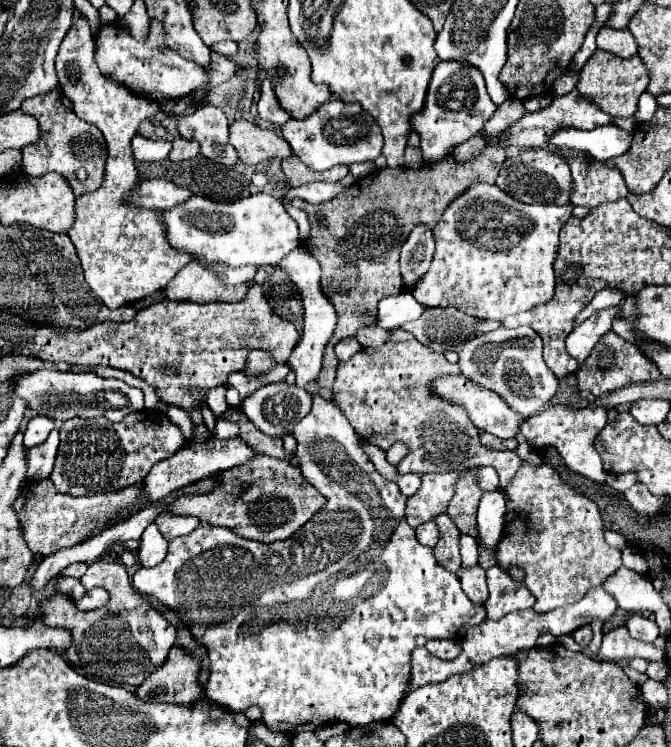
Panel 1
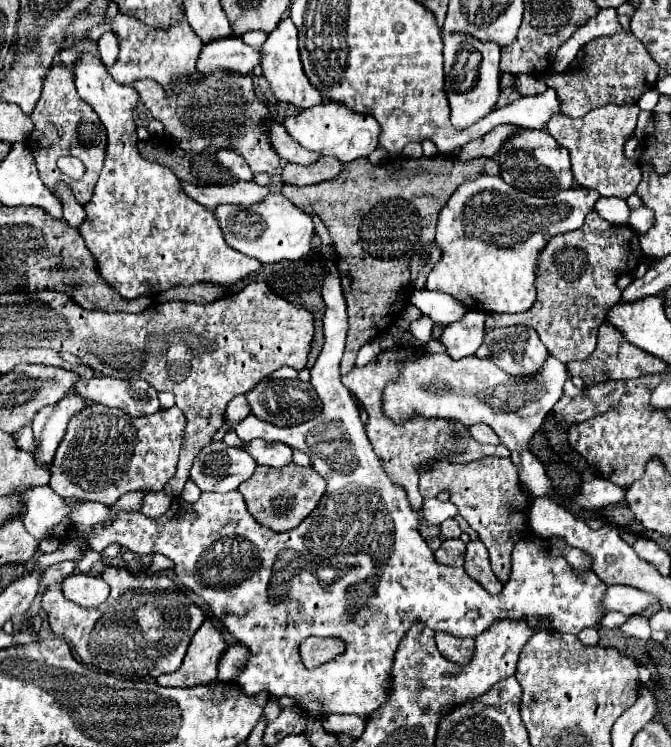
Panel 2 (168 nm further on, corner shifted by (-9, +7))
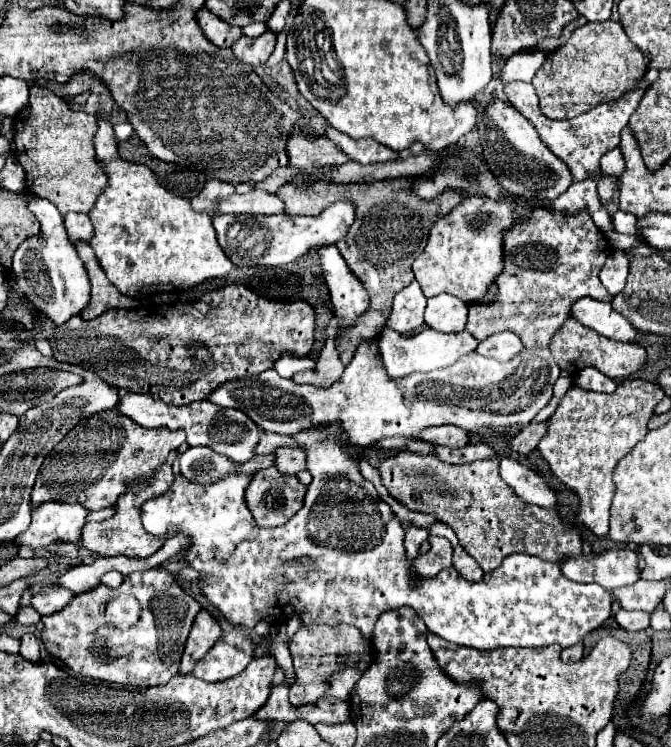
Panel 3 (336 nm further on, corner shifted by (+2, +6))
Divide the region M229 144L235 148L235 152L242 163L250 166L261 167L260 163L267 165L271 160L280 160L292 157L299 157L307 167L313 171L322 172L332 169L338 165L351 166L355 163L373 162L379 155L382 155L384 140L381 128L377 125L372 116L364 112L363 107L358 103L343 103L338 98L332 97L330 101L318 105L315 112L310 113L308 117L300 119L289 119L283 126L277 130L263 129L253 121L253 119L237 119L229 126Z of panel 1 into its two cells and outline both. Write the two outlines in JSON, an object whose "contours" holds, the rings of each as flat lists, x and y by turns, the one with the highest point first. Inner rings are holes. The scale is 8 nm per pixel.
{"contours":[[[334,97,318,105,308,117,289,119,278,127,278,131,294,155,317,172,328,171,338,165,373,162,382,155,384,145,381,128,372,116,364,112,361,105,343,103]],[[237,119,229,126,228,130,229,144,235,148,239,160,246,165,257,166,259,168,261,167,260,163,264,163,263,166,265,166,271,160,283,162,284,159,294,155,287,141,280,136,279,131,263,129,253,119]]]}

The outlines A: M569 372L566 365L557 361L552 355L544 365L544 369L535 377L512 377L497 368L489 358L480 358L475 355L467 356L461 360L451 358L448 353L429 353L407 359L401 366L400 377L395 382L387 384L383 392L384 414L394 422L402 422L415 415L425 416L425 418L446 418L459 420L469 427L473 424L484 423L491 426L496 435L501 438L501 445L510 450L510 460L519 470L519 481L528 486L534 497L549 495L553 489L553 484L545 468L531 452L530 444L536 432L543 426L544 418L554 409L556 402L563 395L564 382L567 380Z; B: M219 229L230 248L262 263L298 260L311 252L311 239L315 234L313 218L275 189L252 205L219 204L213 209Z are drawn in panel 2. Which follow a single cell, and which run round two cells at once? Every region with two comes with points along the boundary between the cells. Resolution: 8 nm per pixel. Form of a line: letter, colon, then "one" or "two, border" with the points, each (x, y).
A: one
B: one

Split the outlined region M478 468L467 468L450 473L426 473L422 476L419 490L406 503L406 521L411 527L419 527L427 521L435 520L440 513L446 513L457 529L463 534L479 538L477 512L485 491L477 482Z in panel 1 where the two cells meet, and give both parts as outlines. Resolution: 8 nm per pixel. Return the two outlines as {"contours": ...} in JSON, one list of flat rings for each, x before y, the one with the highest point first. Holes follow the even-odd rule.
{"contours":[[[467,468,460,471,459,480,455,484,455,492,447,506,447,516,455,523,463,534,479,538,477,512,485,491,477,482,478,468]],[[460,472,426,473,422,476,419,490,406,503,406,521,411,527,419,527,447,512,449,500,455,492]]]}

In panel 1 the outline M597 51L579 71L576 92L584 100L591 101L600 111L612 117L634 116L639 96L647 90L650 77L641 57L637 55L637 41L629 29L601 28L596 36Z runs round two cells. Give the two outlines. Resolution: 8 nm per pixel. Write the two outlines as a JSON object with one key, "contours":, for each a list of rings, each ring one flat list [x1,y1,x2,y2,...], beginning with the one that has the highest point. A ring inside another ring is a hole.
{"contours":[[[601,28,596,36,596,45,623,58,629,58,637,53,637,41,627,28]],[[599,47,589,61,585,63,585,66,579,71,579,79,576,86,576,92,578,92,579,97,584,100,591,101,600,111,608,113,612,117,629,117,634,116,638,108,639,96,647,90,650,77,647,72,647,68,643,64,641,57,635,54,629,58,623,58,611,52,607,52,603,47]]]}

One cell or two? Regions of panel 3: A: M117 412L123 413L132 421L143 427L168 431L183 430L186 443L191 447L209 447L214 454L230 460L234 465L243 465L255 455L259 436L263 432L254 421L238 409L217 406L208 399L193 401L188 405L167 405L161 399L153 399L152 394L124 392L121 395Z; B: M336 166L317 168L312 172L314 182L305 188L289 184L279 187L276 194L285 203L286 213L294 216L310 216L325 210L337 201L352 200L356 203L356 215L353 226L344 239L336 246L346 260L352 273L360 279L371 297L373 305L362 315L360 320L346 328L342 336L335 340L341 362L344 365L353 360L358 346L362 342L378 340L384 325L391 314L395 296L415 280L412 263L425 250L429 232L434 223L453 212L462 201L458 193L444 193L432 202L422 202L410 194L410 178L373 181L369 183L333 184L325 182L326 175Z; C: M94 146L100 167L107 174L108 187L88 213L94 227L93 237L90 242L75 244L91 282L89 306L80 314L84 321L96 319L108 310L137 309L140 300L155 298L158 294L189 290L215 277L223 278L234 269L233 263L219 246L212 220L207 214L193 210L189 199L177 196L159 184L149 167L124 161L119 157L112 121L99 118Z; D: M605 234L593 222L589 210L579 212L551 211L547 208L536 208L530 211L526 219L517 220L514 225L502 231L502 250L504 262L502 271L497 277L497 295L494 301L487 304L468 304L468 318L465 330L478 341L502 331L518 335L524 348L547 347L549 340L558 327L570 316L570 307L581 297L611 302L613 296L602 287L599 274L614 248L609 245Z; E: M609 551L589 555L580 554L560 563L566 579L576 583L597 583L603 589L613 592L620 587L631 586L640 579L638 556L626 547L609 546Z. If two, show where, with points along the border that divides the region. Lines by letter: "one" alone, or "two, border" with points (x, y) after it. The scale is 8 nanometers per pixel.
A: one
B: one
C: two, border (89, 242), (88, 244), (108, 280), (123, 294), (139, 300)
D: one
E: one

